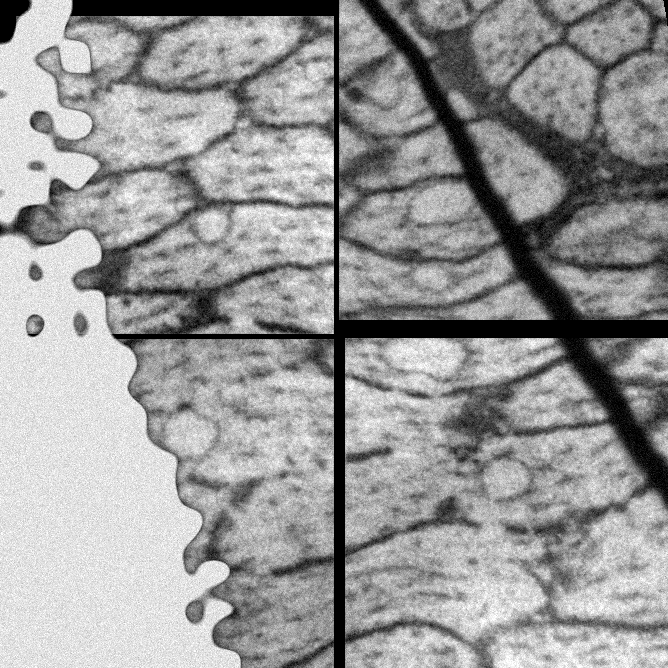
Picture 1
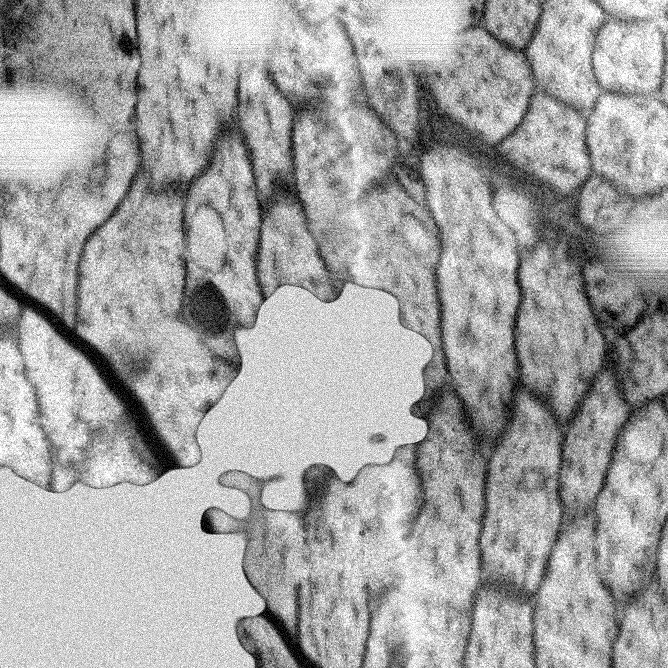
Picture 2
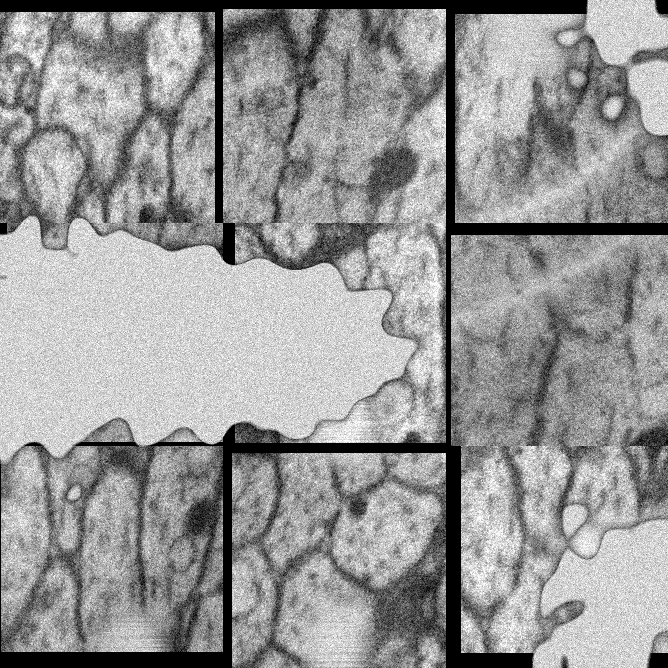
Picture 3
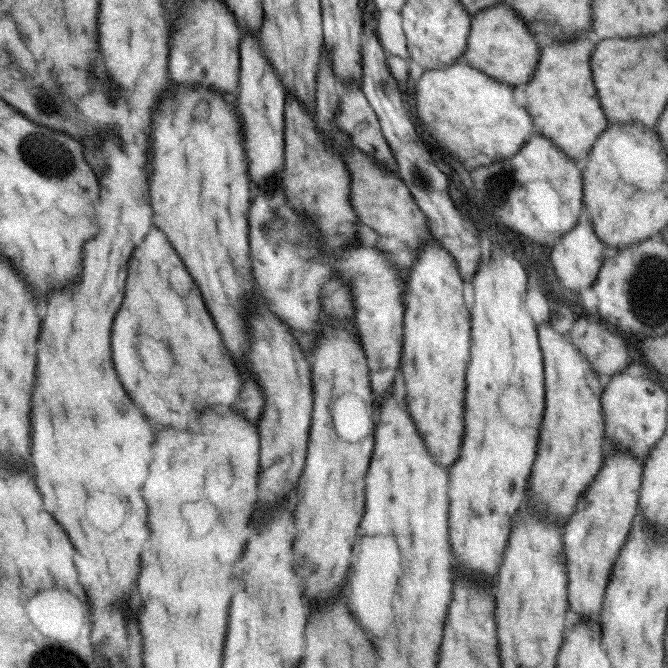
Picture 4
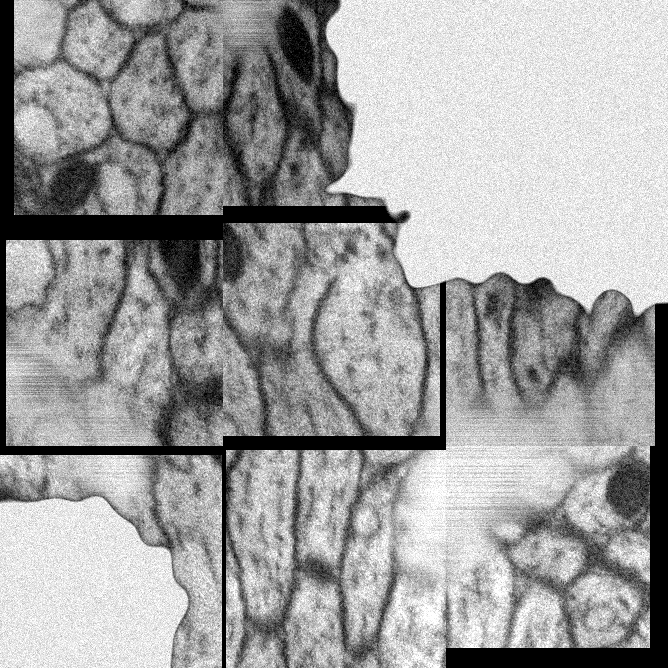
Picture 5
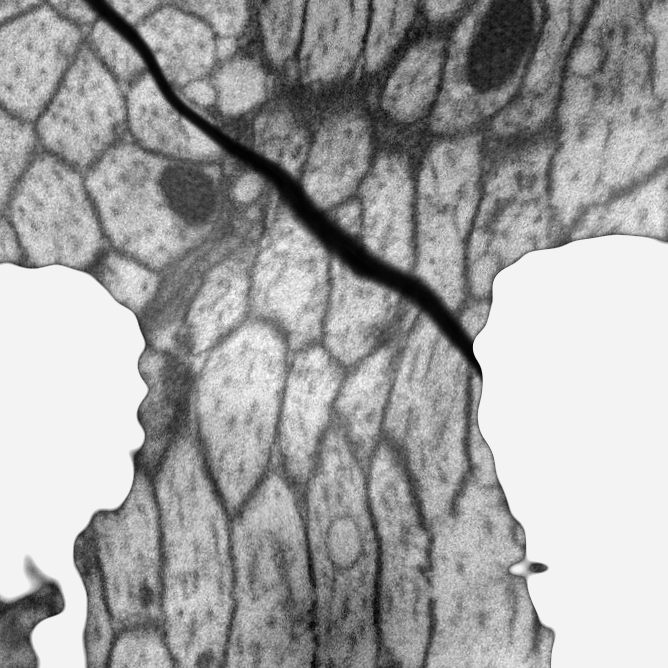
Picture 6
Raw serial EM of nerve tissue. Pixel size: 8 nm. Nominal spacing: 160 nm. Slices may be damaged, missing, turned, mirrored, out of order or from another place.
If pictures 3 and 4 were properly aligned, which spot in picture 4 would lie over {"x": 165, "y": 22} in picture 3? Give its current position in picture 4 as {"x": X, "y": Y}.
{"x": 265, "y": 14}

